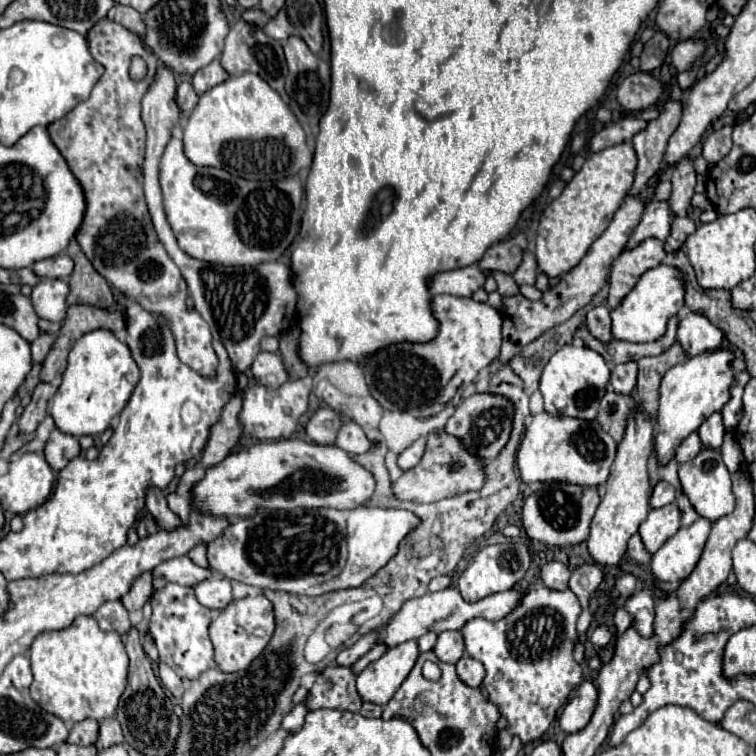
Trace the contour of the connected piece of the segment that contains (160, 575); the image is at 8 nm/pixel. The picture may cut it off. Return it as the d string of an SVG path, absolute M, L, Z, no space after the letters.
M180 556L180 558L166 560L152 570L152 586L154 586L154 592L162 590L170 582L178 582L182 586L192 588L210 576L212 576L210 570L196 566L188 556Z

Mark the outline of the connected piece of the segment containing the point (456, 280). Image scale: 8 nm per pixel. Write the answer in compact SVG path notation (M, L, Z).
M466 266L450 272L440 272L430 282L432 294L452 294L452 296L472 296L486 282L486 274L478 266Z

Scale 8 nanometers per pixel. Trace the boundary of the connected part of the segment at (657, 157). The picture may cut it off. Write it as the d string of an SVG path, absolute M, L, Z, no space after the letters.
M668 102L660 116L652 122L648 122L648 128L642 130L638 136L634 136L632 144L638 154L638 168L636 168L636 180L630 188L628 196L638 196L644 192L654 176L658 176L658 170L666 170L668 164L664 160L666 146L670 136L680 124L682 106L680 102Z

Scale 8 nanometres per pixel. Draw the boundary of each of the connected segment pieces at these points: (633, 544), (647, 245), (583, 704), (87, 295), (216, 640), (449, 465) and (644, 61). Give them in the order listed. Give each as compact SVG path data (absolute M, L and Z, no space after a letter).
M634 534L632 538L630 538L630 542L628 542L628 556L634 560L634 562L638 562L638 564L648 564L650 562L650 552L644 548L644 542L642 542L642 538L640 538L640 534Z
M648 238L638 244L634 250L624 250L612 264L610 270L610 292L608 292L608 306L616 310L620 302L628 296L628 292L636 286L640 276L658 266L664 260L664 242L656 238Z
M584 680L578 686L578 690L574 692L574 696L568 700L568 704L564 706L564 712L562 712L560 720L558 720L560 728L566 734L582 730L592 718L592 712L594 712L594 706L596 706L596 698L598 698L596 686L592 682Z
M70 240L68 256L74 260L74 272L70 276L70 294L68 304L90 304L98 308L112 306L112 292L110 284L94 270L90 260L84 256L76 240Z
M264 594L246 596L242 600L230 602L220 614L212 618L210 640L214 644L214 662L222 672L246 670L254 658L262 654L274 632L272 604Z
M440 428L428 434L428 444L422 460L414 468L406 470L396 480L396 484L392 484L392 490L400 500L414 500L414 502L426 504L426 502L438 502L442 498L450 498L456 494L464 494L470 490L480 490L486 484L486 478L488 474L484 468L484 460L472 454L464 446L462 438L448 434L444 428Z
M656 32L646 44L644 44L644 52L640 56L640 70L642 72L652 72L654 68L662 66L666 54L668 54L670 42L668 36L664 32Z

